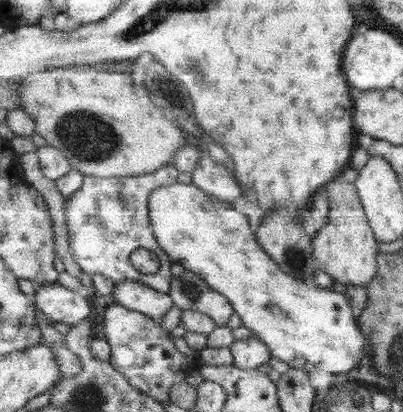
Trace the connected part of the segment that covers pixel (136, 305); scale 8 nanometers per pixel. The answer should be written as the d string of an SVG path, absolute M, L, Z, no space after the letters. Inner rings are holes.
M135 280L119 283L113 296L116 304L145 313L155 320L161 320L175 306L171 295L158 292L155 288Z

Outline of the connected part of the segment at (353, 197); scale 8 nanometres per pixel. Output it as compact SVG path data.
M340 177L325 188L329 192L329 223L312 238L318 268L345 286L353 284L366 287L378 274L378 255L381 250L357 186Z

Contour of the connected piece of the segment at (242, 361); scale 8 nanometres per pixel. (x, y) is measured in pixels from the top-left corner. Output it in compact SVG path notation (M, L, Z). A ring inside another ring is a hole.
M253 334L247 339L236 340L230 347L235 355L233 364L243 369L259 368L261 364L265 364L273 358L272 349L259 335Z

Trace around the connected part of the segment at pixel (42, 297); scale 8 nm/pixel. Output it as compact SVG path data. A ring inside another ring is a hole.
M58 284L37 285L33 301L49 320L70 327L83 322L93 312L82 291L71 292Z

